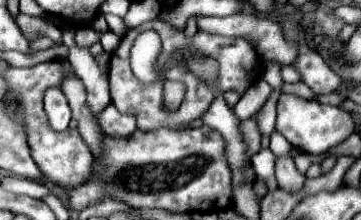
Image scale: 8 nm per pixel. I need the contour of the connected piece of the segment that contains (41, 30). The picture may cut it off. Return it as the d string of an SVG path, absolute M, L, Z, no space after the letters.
M19 16L17 18L17 26L19 30L23 32L23 36L29 40L29 42L35 42L37 38L41 36L47 36L55 42L61 44L61 30L49 22L43 22L41 18L33 18L33 16Z

